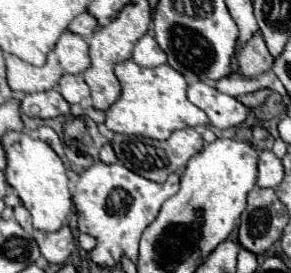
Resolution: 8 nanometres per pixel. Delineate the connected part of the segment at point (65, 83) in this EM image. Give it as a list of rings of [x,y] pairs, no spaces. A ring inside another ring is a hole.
[[[64,75],[58,83],[58,91],[68,103],[80,103],[90,95],[90,89],[82,75]]]

